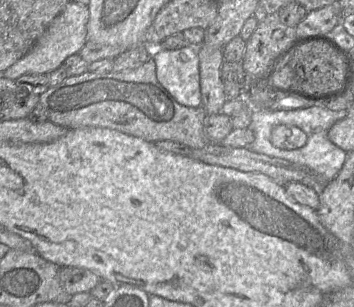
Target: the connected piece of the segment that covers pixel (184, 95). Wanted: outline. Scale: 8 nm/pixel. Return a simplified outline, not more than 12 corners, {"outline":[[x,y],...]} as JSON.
{"outline":[[152,48],[160,84],[179,104],[200,107],[197,48]]}

